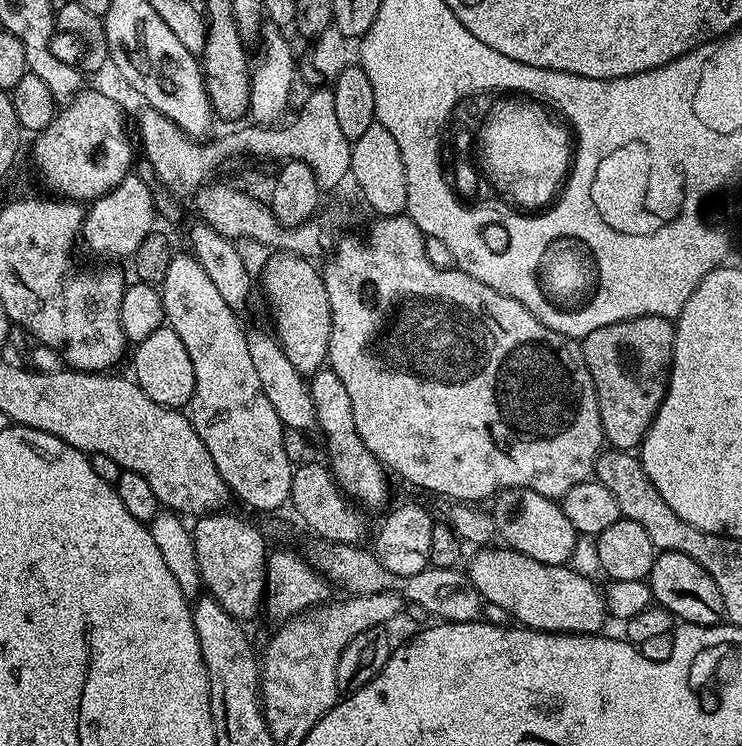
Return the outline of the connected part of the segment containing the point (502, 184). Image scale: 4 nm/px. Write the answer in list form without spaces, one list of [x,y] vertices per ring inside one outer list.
[[[508,94],[500,99],[500,108],[492,108],[492,116],[488,116],[488,124],[484,124],[480,156],[484,156],[484,168],[488,168],[488,176],[496,180],[496,191],[505,201],[513,205],[540,204],[540,200],[552,196],[552,188],[556,188],[556,180],[560,180],[560,172],[564,172],[564,156],[568,156],[568,148],[564,148],[564,132],[560,132],[536,104],[524,104],[524,100]]]

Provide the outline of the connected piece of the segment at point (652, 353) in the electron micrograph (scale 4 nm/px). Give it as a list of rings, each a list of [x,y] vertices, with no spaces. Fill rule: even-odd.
[[[643,316],[614,322],[584,337],[584,361],[596,384],[604,438],[613,449],[639,449],[668,393],[668,374],[672,371],[675,341],[676,329],[666,316]]]

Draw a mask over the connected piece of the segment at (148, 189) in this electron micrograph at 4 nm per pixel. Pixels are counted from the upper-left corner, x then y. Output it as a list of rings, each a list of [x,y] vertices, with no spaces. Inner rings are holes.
[[[130,174],[118,182],[96,200],[87,205],[82,229],[82,244],[96,256],[105,256],[105,261],[120,262],[123,256],[135,257],[138,246],[153,231],[158,216],[153,207],[153,185],[148,185],[142,177]]]

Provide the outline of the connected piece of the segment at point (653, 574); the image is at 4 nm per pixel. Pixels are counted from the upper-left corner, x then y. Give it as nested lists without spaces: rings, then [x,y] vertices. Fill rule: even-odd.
[[[660,552],[647,578],[653,601],[686,624],[719,624],[725,619],[724,603],[714,578],[686,554]]]

